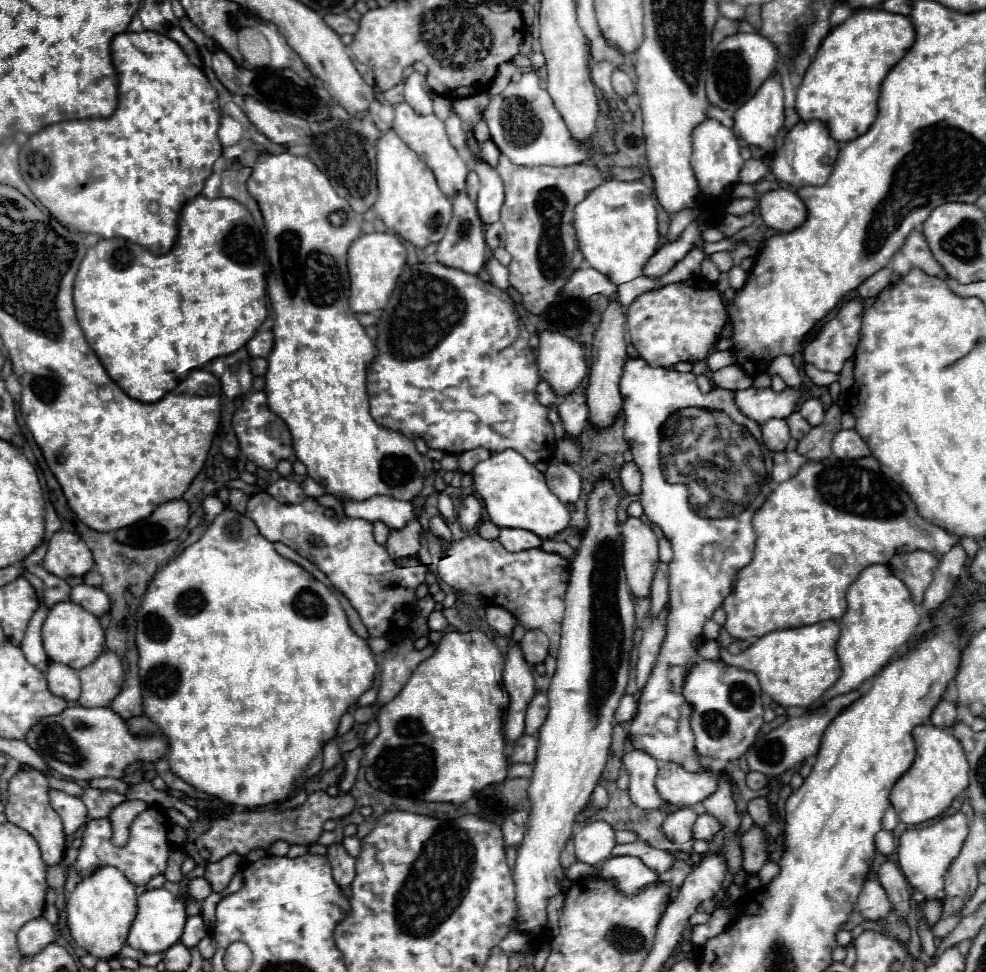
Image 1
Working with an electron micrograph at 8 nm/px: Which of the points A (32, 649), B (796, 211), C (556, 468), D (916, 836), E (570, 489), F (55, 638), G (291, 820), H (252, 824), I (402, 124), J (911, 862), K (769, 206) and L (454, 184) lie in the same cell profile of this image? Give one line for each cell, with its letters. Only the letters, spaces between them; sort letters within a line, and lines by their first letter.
A
B K
C E
D J
F
G H
I L

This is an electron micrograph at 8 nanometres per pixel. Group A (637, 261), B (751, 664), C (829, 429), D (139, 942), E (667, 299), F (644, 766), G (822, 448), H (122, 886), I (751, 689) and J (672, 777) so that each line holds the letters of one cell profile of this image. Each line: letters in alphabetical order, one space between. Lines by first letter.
A
B
C G
D
E
F
H
I
J

